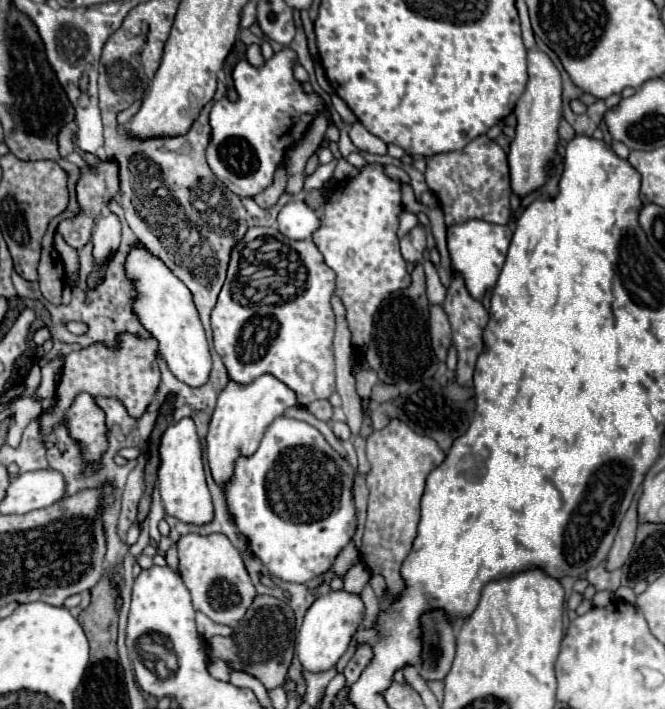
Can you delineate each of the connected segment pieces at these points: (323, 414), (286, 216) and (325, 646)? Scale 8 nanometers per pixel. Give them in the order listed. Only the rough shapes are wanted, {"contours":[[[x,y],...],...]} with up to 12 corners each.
{"contours":[[[315,400],[309,412],[319,420],[331,420],[333,408],[327,400]],[[299,200],[277,216],[279,232],[307,240],[319,228],[317,214]],[[319,596],[297,636],[307,672],[327,672],[363,620],[359,596]]]}

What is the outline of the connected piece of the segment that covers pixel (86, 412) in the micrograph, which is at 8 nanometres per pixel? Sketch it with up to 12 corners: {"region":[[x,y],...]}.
{"region":[[77,394],[63,426],[83,454],[83,476],[103,468],[105,414]]}

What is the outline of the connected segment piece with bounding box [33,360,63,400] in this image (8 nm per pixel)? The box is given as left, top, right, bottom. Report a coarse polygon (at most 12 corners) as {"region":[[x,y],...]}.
{"region":[[53,360],[41,368],[41,384],[35,400],[55,396],[55,372],[63,360]]}

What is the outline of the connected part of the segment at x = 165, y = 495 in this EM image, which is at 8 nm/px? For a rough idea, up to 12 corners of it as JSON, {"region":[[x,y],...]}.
{"region":[[191,418],[161,438],[159,492],[185,524],[213,520]]}

